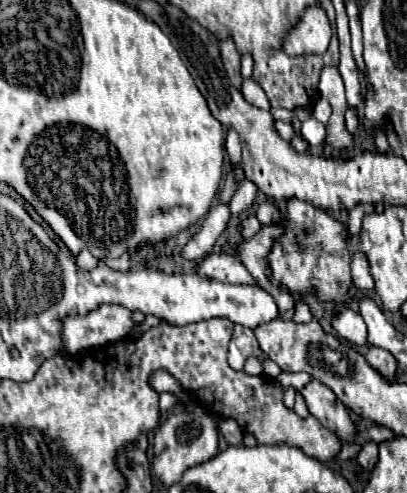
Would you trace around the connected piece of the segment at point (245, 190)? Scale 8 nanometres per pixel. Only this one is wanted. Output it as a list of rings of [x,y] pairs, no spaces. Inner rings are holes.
[[[243,180],[235,192],[235,196],[231,198],[229,206],[231,206],[231,214],[239,214],[243,210],[249,210],[257,198],[257,186],[249,180]]]

